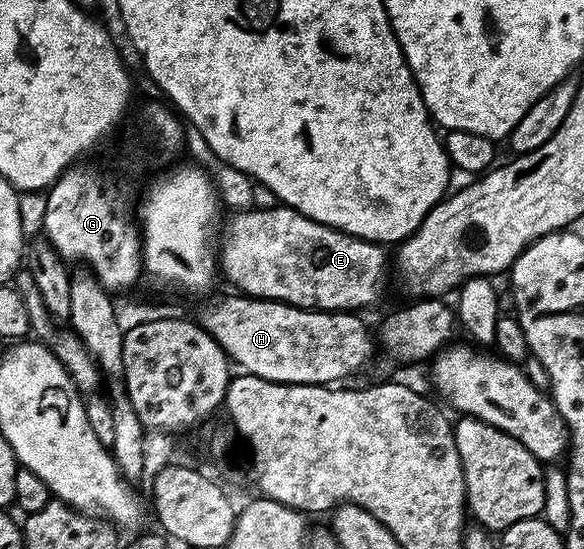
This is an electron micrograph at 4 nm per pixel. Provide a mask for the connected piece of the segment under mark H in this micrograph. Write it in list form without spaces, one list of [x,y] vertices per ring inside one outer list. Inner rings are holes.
[[[241,293],[222,295],[202,311],[200,325],[243,372],[273,383],[338,385],[376,355],[376,339],[361,314],[311,311],[278,299],[256,299]]]

